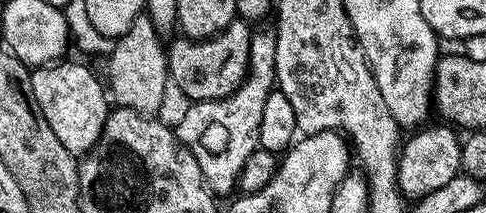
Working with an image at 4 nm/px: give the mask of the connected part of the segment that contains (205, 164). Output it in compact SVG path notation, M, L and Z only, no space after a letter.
M253 30L250 41L250 65L244 84L225 99L206 99L193 102L184 111L180 124L175 124L176 138L198 161L208 186L223 197L237 190L242 165L246 157L260 145L258 125L262 125L262 105L276 87L276 32Z

